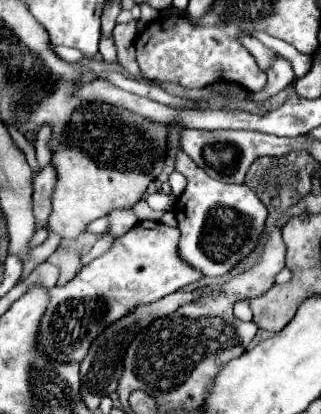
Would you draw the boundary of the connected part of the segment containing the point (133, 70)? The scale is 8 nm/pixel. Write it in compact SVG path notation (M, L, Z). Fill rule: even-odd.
M136 21L130 23L122 23L116 25L112 31L112 39L118 51L118 61L122 65L122 69L130 75L130 77L140 77L140 69L136 65L134 59L134 41L136 41Z

